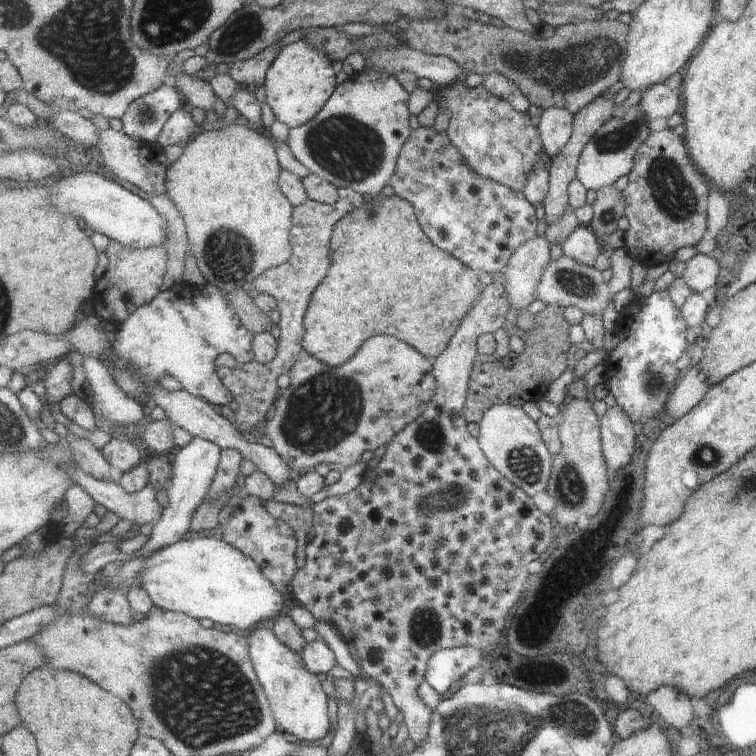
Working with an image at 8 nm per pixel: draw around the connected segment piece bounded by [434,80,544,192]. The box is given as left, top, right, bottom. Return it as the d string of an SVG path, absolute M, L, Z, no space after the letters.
M462 80L434 91L438 108L450 114L447 136L465 156L471 170L515 192L524 192L529 174L544 151L540 129L531 124L529 114L519 112L509 101L489 92L483 84L468 88Z

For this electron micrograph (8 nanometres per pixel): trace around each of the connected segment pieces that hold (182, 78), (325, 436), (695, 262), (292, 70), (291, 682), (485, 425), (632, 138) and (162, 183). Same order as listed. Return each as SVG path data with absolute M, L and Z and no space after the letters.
M181 72L172 83L195 108L201 108L204 112L214 111L215 100L218 96L210 82L205 82L205 80Z
M373 336L353 360L334 367L304 354L293 368L290 386L275 402L274 415L266 422L266 435L273 440L274 449L298 476L314 471L317 464L353 465L361 463L365 452L375 452L379 446L388 447L401 431L419 418L436 394L437 379L434 361L423 356L407 342L393 336Z
M695 253L684 263L685 268L681 279L691 294L701 294L707 288L715 286L719 266L715 264L713 258L709 258L708 254Z
M304 40L295 41L282 48L271 68L267 70L263 84L265 102L276 120L291 128L298 127L313 120L323 110L339 84L337 72L325 52L313 48Z
M259 624L248 636L248 644L253 666L269 698L278 729L296 736L304 744L316 744L325 738L331 728L327 714L329 696L323 692L319 678L303 664L302 654L285 646L268 624Z
M501 403L487 409L479 426L478 439L485 456L488 456L489 462L509 482L529 493L529 496L547 492L554 458L549 452L548 444L545 444L537 421L529 418L529 414L523 408Z
M634 105L621 118L612 118L587 144L580 156L577 179L587 188L597 192L605 186L617 182L619 176L627 176L632 171L633 154L641 147L651 130L645 114Z
M101 129L101 140L97 146L101 152L105 162L105 167L114 173L118 178L121 178L128 183L134 184L141 190L154 196L165 196L167 193L166 187L166 172L170 165L169 159L165 159L163 147L158 143L148 145L147 142L139 142L135 138L131 138L124 130L117 131L112 129Z

